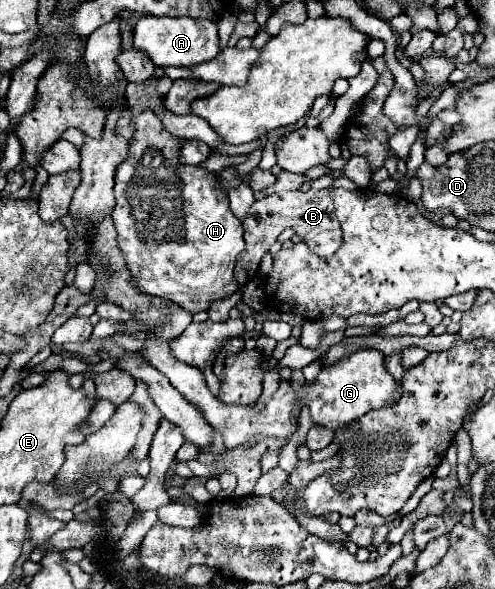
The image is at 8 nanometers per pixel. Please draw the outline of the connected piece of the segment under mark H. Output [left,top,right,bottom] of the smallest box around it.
[112,111,244,315]

